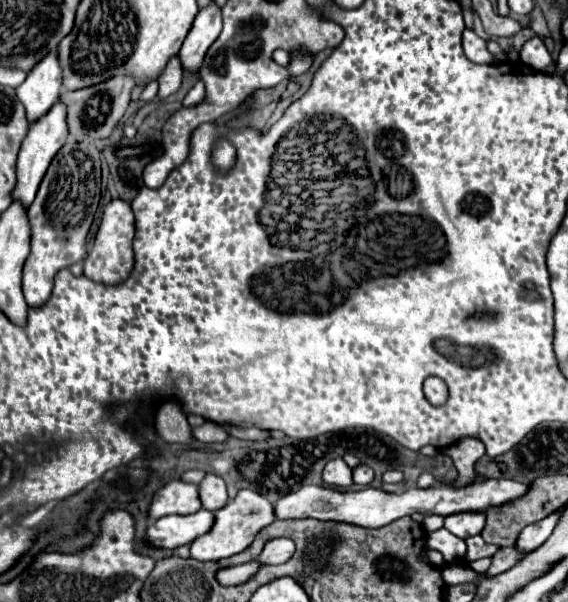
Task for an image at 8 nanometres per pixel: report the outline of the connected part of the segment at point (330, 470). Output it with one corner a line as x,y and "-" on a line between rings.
340,457
338,459
332,459
324,467
324,481
328,485
348,487
348,485
352,485
352,469
344,463
344,459
340,459

